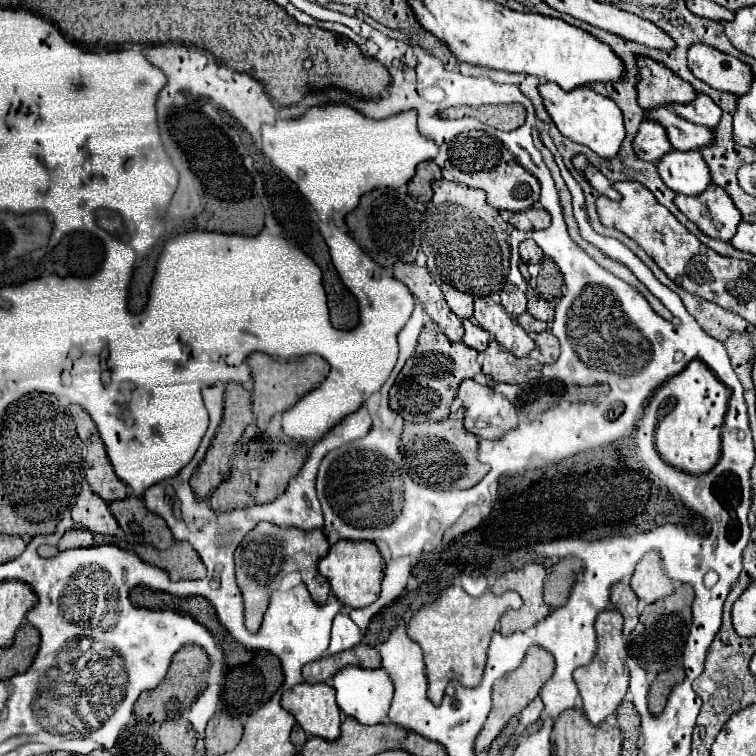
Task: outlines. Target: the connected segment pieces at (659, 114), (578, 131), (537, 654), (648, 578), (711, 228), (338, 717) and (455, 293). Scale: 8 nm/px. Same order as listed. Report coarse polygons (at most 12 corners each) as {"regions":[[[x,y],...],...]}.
{"regions":[[[672,108],[652,110],[674,150],[702,150],[714,140],[710,128],[686,122]],[[592,88],[538,90],[556,128],[600,158],[620,152],[620,108]],[[540,646],[492,690],[494,704],[476,738],[486,750],[514,714],[538,696],[554,672]],[[654,550],[636,564],[630,586],[646,602],[672,594]],[[724,188],[676,196],[678,210],[706,236],[730,242],[740,210]],[[296,684],[282,708],[312,736],[336,740],[342,712],[330,684]],[[442,284],[444,298],[458,318],[472,318],[472,296]]]}

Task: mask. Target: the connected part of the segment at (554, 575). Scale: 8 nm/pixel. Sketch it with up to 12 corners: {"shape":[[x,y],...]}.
{"shape":[[572,556],[552,566],[544,582],[544,602],[558,608],[580,570]]}

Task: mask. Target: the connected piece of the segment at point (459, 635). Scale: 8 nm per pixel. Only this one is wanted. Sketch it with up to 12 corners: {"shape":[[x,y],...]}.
{"shape":[[444,588],[408,622],[428,698],[482,680],[500,616],[516,592],[474,598]]}

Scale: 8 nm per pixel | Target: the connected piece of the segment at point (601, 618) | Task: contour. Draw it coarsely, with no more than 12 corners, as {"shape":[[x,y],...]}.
{"shape":[[622,616],[596,618],[598,650],[574,680],[592,724],[628,688]]}

